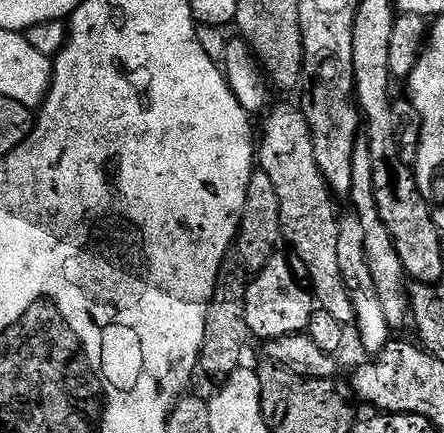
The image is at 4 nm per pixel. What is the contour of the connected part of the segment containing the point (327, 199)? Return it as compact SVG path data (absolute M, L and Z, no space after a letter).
M282 105L279 109L272 109L269 110L270 118L267 119L262 133L260 129L256 161L261 172L266 173L268 179L272 179L276 195L280 195L285 244L290 244L295 255L306 264L317 308L328 311L328 315L332 315L332 319L339 321L343 327L353 326L356 321L356 307L352 307L352 295L344 283L336 256L340 212L334 206L335 194L316 163L310 124L301 108L293 109L290 105Z

